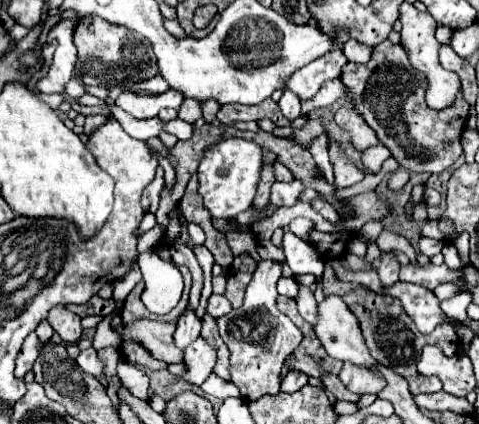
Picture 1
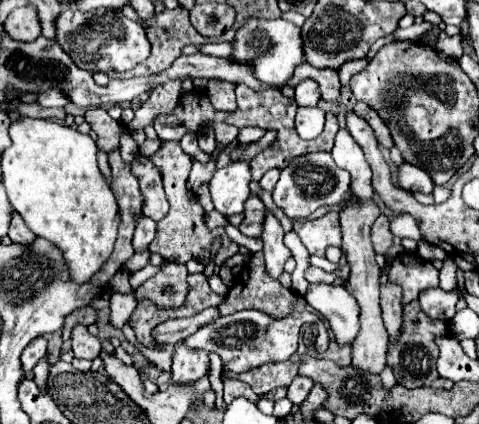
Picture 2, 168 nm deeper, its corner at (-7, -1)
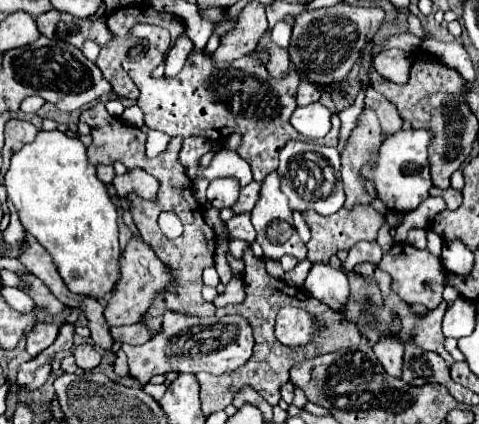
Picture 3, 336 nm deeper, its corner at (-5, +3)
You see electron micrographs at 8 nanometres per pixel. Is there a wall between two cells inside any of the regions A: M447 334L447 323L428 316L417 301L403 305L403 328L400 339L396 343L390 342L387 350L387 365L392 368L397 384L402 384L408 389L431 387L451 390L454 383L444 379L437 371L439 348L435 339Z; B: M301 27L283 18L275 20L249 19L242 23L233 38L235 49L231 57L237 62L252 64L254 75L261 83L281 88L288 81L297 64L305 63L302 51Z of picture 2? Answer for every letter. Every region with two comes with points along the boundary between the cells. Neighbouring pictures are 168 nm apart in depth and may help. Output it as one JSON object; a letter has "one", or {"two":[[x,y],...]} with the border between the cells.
{"A":"one","B":"one"}

